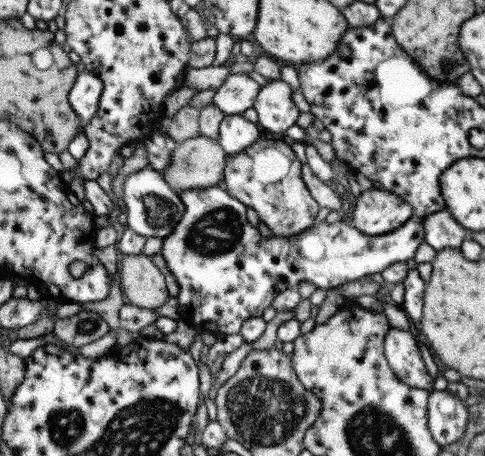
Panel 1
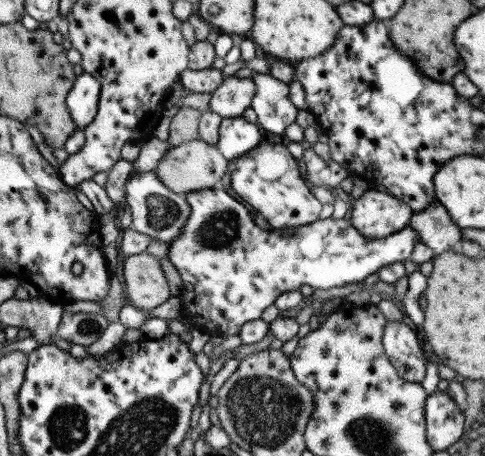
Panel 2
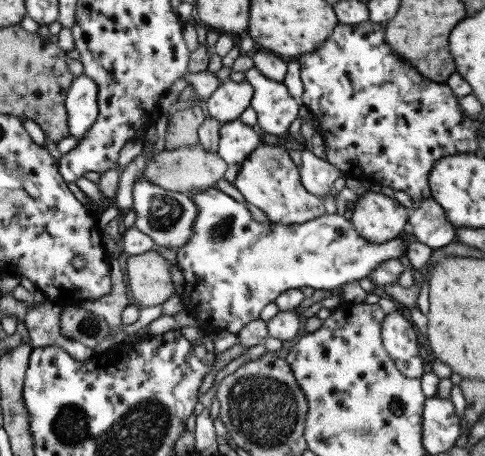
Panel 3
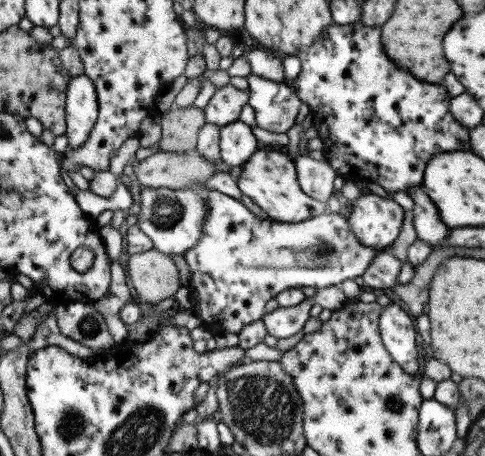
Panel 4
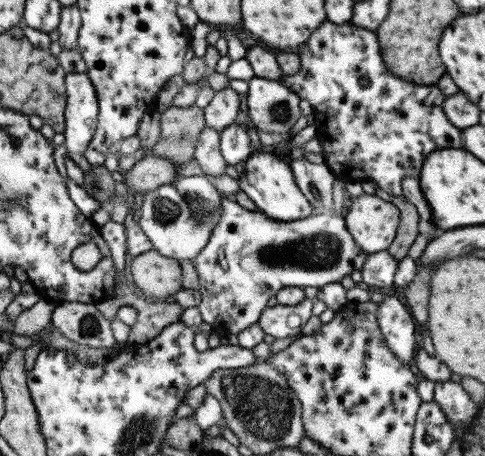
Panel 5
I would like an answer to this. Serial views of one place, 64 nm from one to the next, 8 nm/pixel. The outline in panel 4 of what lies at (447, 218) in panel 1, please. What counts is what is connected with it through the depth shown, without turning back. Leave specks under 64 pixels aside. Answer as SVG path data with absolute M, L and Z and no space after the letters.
M411 186L409 190L405 190L411 200L413 200L413 228L415 228L415 234L419 240L427 242L429 246L439 246L447 240L449 236L449 226L445 226L441 222L441 216L439 216L439 210L437 206L433 204L433 200L425 194L423 188L419 186Z

